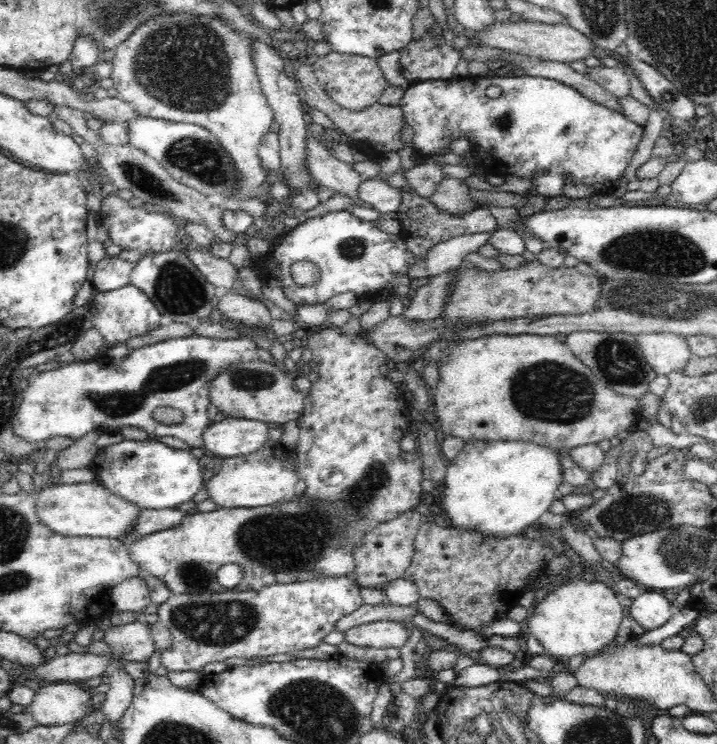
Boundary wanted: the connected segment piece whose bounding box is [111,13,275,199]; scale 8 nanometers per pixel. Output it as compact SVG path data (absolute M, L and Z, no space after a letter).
M186 13L162 16L146 22L132 32L128 40L121 42L115 49L112 63L111 78L113 87L118 91L118 99L127 102L145 117L184 121L207 128L226 149L237 172L237 176L234 176L237 188L230 192L230 196L242 199L256 197L258 186L271 178L271 173L262 167L258 148L275 118L262 91L253 58L249 55L249 42L243 34L233 32L228 25L210 20L210 17L186 16Z

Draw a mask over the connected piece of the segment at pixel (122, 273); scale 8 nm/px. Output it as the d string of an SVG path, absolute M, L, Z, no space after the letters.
M118 255L106 256L98 261L95 270L90 273L90 280L100 292L116 290L129 284L133 268L134 264Z

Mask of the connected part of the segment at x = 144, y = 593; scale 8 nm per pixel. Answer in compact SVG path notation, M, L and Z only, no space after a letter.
M141 576L128 578L113 586L109 592L109 600L114 610L120 612L140 613L152 603L148 585Z

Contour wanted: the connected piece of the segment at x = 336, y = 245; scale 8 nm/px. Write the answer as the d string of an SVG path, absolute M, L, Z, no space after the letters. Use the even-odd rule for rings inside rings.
M349 210L308 218L294 230L285 230L284 233L285 236L271 243L269 253L252 261L251 266L260 266L262 282L269 278L281 279L281 288L286 298L296 306L326 302L337 294L347 292L358 295L358 298L372 298L386 288L388 282L398 276L408 275L409 268L417 259L401 235L386 234L373 222L359 220ZM302 260L313 262L320 271L319 279L313 285L300 286L291 278L290 266ZM274 261L279 264L278 275L272 274L268 266Z

